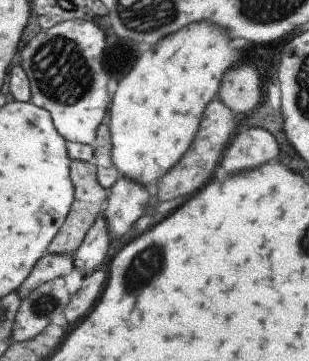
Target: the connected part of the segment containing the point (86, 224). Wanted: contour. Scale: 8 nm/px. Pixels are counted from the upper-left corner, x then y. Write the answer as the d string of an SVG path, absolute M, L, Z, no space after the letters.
M73 161L71 174L75 186L75 201L73 212L66 219L65 225L62 225L61 232L50 245L49 254L52 255L75 255L80 249L86 235L94 227L94 223L102 217L105 211L106 202L108 201L108 190L101 185L98 177L98 167L88 161Z

